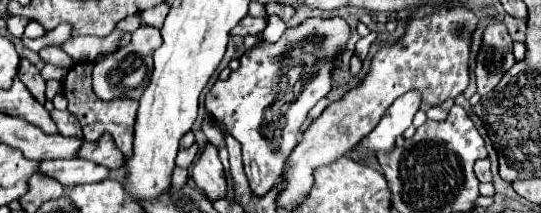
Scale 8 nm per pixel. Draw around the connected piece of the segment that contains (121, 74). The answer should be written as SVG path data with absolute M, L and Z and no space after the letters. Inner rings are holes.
M143 24L133 36L131 36L131 42L125 46L125 48L119 48L117 52L109 54L109 56L103 56L99 60L95 60L95 66L93 66L93 92L109 102L109 100L115 100L115 98L131 98L131 100L139 100L141 98L141 92L147 88L149 84L149 76L151 76L151 70L153 70L153 52L161 46L161 34L157 28L151 28L147 24ZM133 72L143 72L143 78L141 78L141 84L137 86L127 86L127 82L123 82L129 74Z

